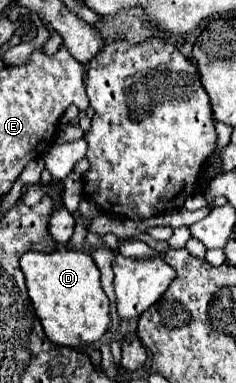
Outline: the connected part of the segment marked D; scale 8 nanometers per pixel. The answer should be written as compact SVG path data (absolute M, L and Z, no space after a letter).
M62 249L54 253L28 251L20 259L26 277L28 295L34 303L36 315L44 327L46 337L64 347L92 345L108 331L108 297L100 287L100 271L94 259L80 249Z

